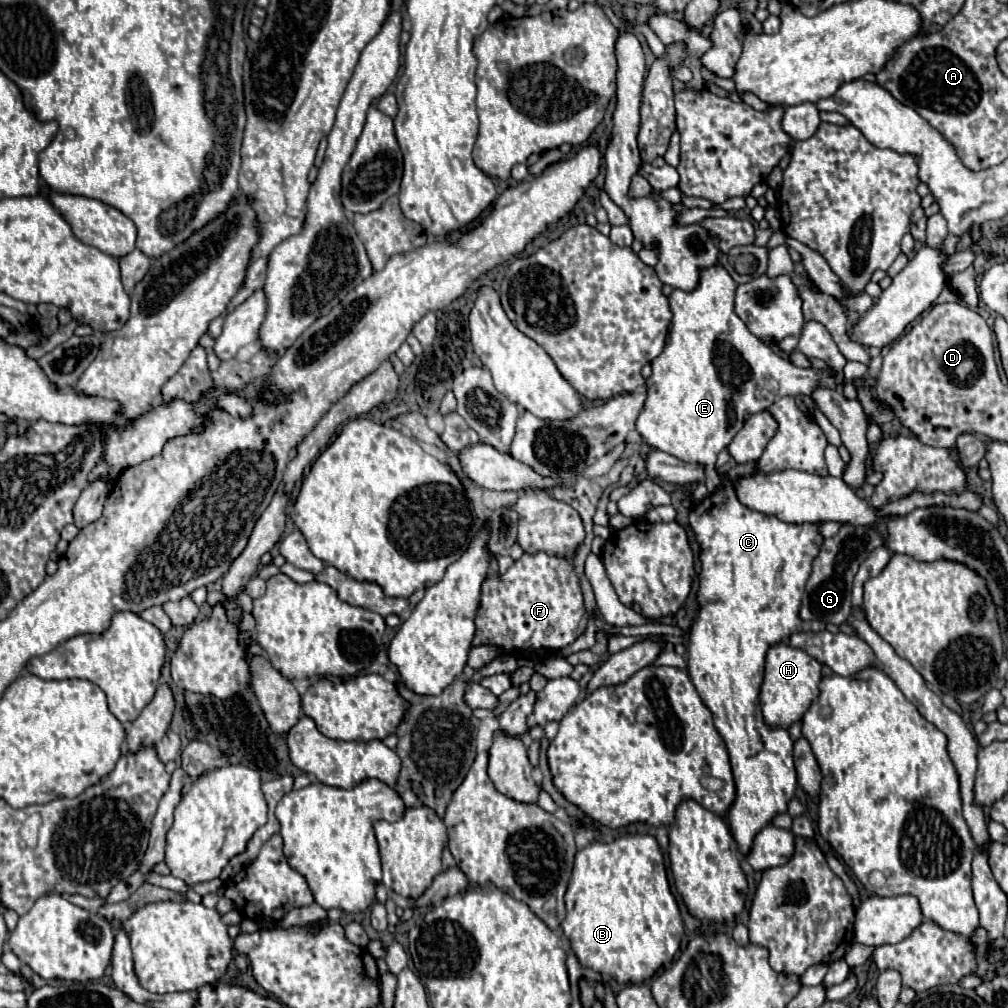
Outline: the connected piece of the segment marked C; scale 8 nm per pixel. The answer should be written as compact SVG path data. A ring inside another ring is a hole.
M730 485L720 487L716 493L708 495L700 503L700 509L694 507L690 511L690 527L696 533L696 539L702 547L700 553L702 573L700 573L700 591L698 591L700 609L690 629L690 641L688 641L688 673L702 701L712 711L714 725L722 735L730 753L730 765L736 783L736 799L728 809L726 819L730 823L734 839L738 841L742 857L746 857L760 829L772 823L772 819L778 813L786 813L788 801L796 795L798 789L798 779L792 759L794 741L790 739L788 729L770 727L764 721L758 695L764 677L766 651L770 649L772 641L788 639L796 631L796 627L798 631L812 631L812 633L826 629L826 625L820 621L802 621L798 617L804 585L810 575L812 559L818 555L822 535L818 533L818 525L810 523L790 525L782 523L774 515L764 515L746 509L734 497L734 489Z

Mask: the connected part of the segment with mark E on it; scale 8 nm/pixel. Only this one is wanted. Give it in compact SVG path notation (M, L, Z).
M720 265L702 273L698 289L688 293L682 289L672 291L670 309L674 317L670 333L664 351L652 361L652 377L646 381L648 399L644 411L636 421L636 431L650 447L670 453L682 461L702 463L708 471L706 485L710 489L718 485L718 479L714 475L718 453L726 449L728 443L732 443L740 427L744 427L748 415L764 411L776 399L782 399L786 395L810 395L816 385L834 387L834 377L828 375L828 371L798 369L790 361L778 357L764 341L754 337L744 325L744 321L734 313L734 291L734 279Z

